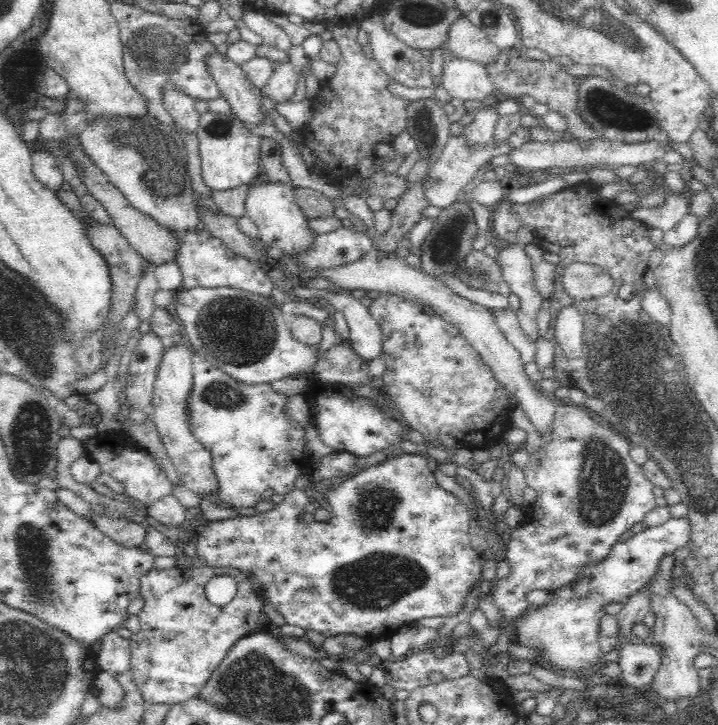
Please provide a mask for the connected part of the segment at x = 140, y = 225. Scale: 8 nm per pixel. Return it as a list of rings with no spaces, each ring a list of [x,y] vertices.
[[[70,127],[66,130],[60,138],[52,138],[56,140],[58,148],[64,152],[64,156],[74,164],[77,175],[86,186],[86,190],[94,198],[103,204],[114,227],[120,231],[124,240],[130,245],[136,253],[142,258],[149,260],[153,266],[162,265],[178,265],[179,268],[179,254],[183,252],[183,237],[182,234],[166,228],[164,225],[156,222],[152,217],[136,210],[128,199],[122,194],[122,191],[114,186],[109,181],[109,176],[98,166],[95,158],[84,150],[83,142],[80,140],[82,127]]]

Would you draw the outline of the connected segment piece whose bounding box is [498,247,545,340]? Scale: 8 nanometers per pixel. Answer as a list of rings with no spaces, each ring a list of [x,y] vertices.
[[[510,247],[510,250],[500,251],[498,257],[512,294],[520,300],[520,308],[516,312],[520,327],[530,339],[536,340],[539,334],[537,317],[545,299],[536,289],[533,262],[520,248]]]

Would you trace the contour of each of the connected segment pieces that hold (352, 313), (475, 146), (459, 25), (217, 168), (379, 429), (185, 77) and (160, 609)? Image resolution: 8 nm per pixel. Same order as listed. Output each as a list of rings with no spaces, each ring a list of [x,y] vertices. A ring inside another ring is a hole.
[[[337,291],[337,294],[324,294],[332,302],[331,310],[342,312],[350,327],[348,344],[353,352],[365,363],[380,358],[382,353],[382,334],[380,326],[360,302],[348,291]]]
[[[463,132],[451,134],[440,160],[436,161],[436,164],[433,164],[428,170],[432,176],[439,178],[439,183],[434,183],[425,190],[430,204],[443,209],[452,206],[454,202],[463,198],[460,192],[476,176],[476,172],[480,170],[481,166],[484,166],[496,156],[508,156],[511,150],[510,142],[507,140],[498,142],[494,138],[490,138],[490,140],[484,140],[484,142],[471,142],[471,139],[467,138],[467,135]]]
[[[465,18],[451,26],[446,48],[451,54],[479,62],[484,66],[496,62],[501,51]]]
[[[230,106],[224,112],[208,110],[202,113],[195,139],[201,156],[202,176],[214,191],[261,179],[261,137],[254,134]]]
[[[329,384],[324,387],[331,395],[322,396],[317,402],[310,399],[310,408],[313,410],[312,421],[317,423],[321,440],[334,451],[370,456],[374,452],[390,448],[403,439],[406,429],[397,417],[389,420],[372,401],[358,397],[349,386]]]
[[[113,2],[109,4],[110,14],[116,19],[119,37],[124,45],[123,62],[127,77],[133,85],[150,101],[149,110],[156,118],[169,122],[170,115],[164,105],[164,94],[186,94],[193,101],[210,101],[221,98],[220,89],[214,74],[211,73],[211,58],[217,53],[216,47],[208,38],[208,32],[197,20],[173,19],[162,14],[144,10],[140,5]]]
[[[198,565],[188,570],[156,569],[143,578],[140,583],[140,592],[145,599],[145,605],[138,614],[141,621],[140,630],[135,634],[132,633],[129,643],[133,677],[148,705],[175,705],[200,694],[211,674],[230,650],[232,643],[236,642],[237,638],[265,626],[262,620],[264,604],[254,593],[254,589],[252,589],[248,580],[238,570],[209,569],[206,566]],[[214,576],[230,576],[236,581],[237,592],[226,606],[212,605],[207,599],[205,586]],[[168,630],[177,630],[179,633],[173,639],[164,639],[162,632],[168,632]]]

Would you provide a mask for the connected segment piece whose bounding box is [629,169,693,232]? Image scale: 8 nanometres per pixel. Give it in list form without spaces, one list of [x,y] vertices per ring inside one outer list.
[[[668,169],[666,176],[669,193],[663,207],[639,208],[629,212],[629,216],[641,225],[659,228],[663,232],[670,230],[690,212],[690,197],[693,193],[684,185],[678,171]]]

